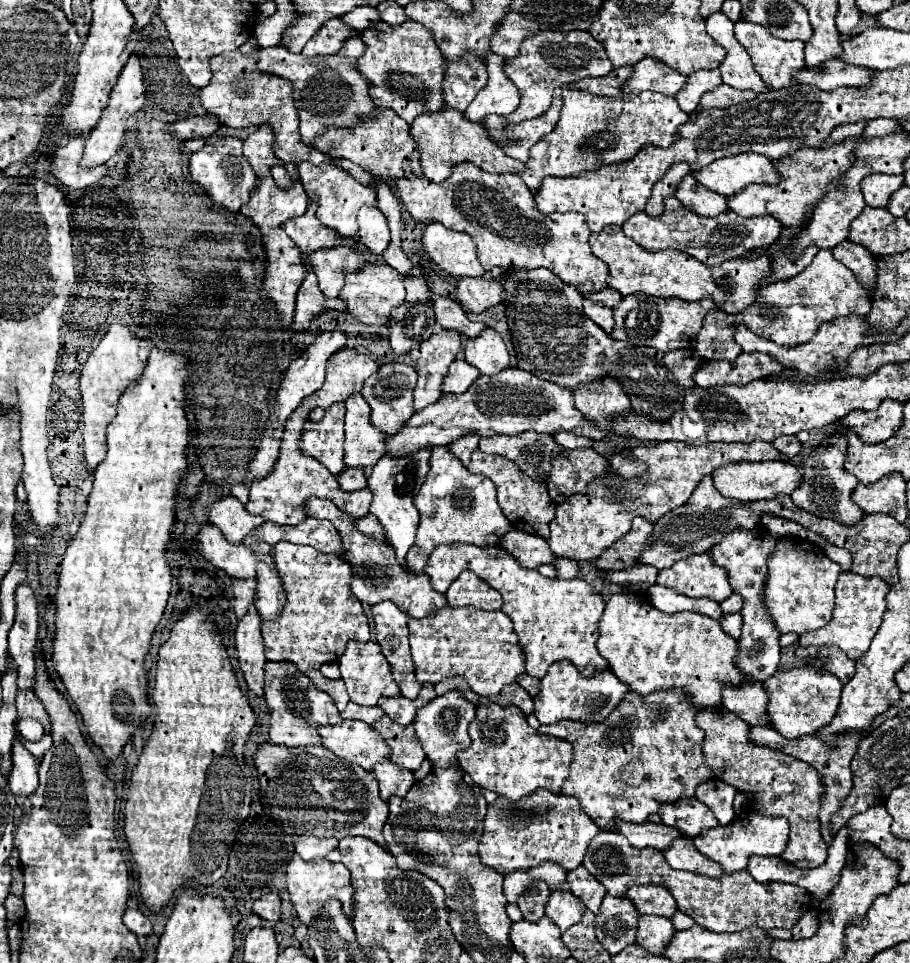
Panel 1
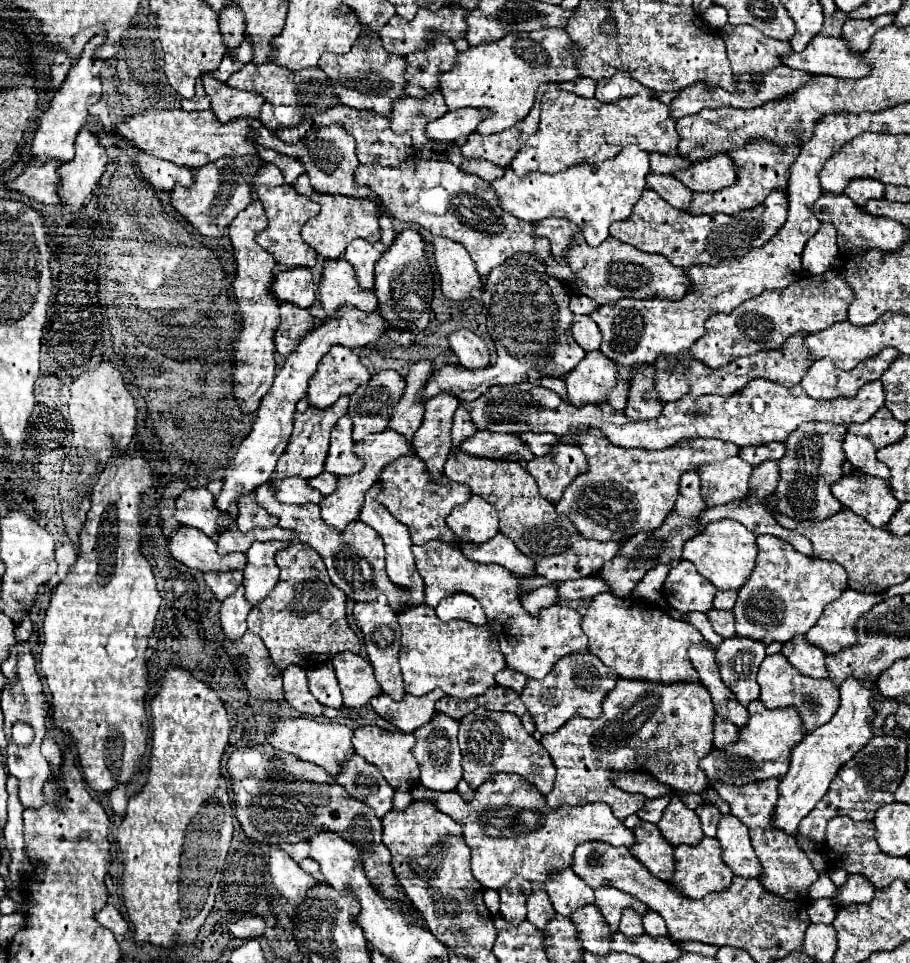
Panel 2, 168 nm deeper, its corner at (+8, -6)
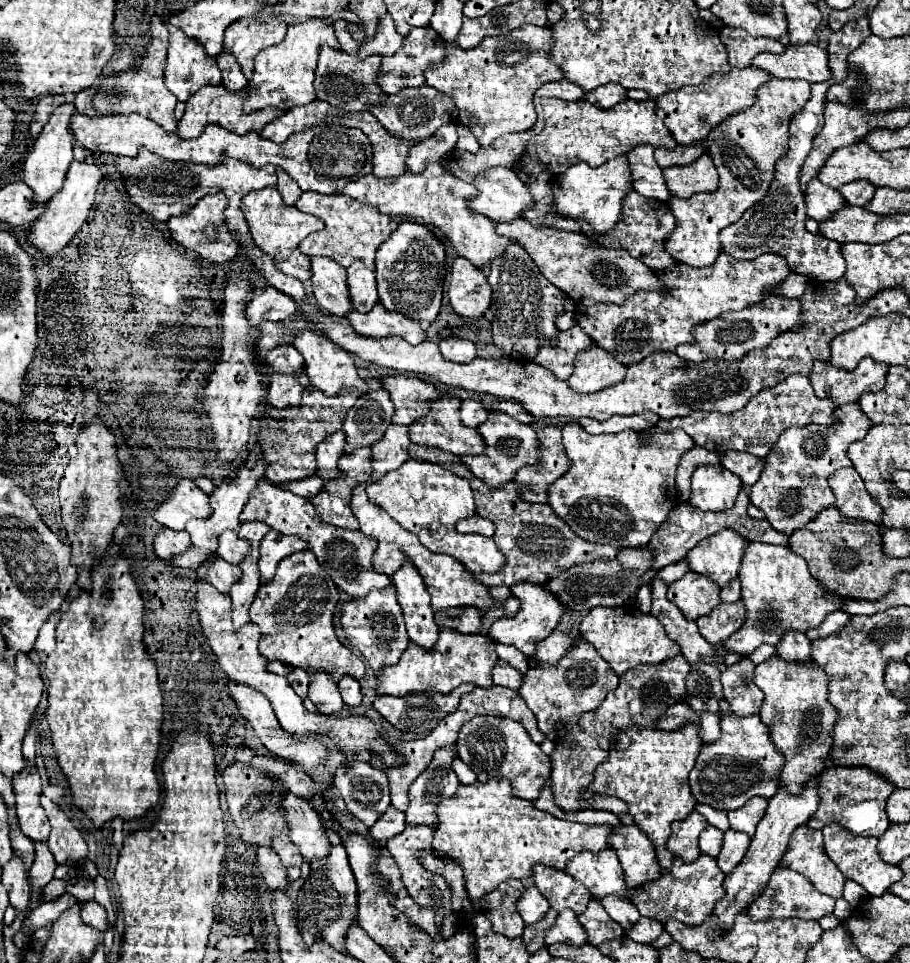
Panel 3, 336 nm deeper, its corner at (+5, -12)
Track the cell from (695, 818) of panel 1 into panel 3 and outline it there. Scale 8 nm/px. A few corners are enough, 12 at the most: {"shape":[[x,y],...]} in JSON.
{"shape":[[691,812],[671,824],[667,850],[685,862],[699,858],[707,820]]}

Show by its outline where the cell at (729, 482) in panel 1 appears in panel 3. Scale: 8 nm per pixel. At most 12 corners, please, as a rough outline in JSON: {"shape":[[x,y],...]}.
{"shape":[[723,464],[693,472],[693,506],[709,512],[733,508],[741,478]]}

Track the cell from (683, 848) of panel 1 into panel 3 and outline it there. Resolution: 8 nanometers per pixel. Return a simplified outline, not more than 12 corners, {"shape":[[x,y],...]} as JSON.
{"shape":[[613,826],[629,886],[661,876],[655,846],[639,826]]}

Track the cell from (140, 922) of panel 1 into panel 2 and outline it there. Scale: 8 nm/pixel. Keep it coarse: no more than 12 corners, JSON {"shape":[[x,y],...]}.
{"shape":[[112,904],[94,912],[104,928],[118,936],[130,932],[128,922]]}

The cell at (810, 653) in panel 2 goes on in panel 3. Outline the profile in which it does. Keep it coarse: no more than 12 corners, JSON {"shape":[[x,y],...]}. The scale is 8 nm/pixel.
{"shape":[[787,632],[777,654],[787,662],[811,664],[811,640]]}

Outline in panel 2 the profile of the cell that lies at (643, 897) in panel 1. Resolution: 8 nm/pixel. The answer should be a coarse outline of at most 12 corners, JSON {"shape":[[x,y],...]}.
{"shape":[[594,890],[594,904],[608,922],[610,932],[618,932],[624,906],[638,914],[648,910],[636,898],[620,890]]}

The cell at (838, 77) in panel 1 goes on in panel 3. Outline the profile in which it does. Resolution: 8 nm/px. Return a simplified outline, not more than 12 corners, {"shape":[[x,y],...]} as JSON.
{"shape":[[717,74],[657,98],[679,144],[755,104],[771,74]]}

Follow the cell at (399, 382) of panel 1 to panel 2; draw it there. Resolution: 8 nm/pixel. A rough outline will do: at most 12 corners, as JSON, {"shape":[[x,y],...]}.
{"shape":[[378,372],[350,396],[354,442],[388,426],[404,378]]}

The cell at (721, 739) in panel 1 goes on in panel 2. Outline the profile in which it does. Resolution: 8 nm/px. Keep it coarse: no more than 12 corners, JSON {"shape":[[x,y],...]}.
{"shape":[[780,780],[716,786],[750,830],[764,890],[806,902],[818,880],[796,838],[772,826]]}

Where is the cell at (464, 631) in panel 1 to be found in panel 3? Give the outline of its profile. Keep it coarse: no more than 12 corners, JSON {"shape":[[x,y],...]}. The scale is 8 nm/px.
{"shape":[[441,628],[427,652],[409,642],[383,668],[377,694],[459,684],[491,688],[499,656],[481,634]]}

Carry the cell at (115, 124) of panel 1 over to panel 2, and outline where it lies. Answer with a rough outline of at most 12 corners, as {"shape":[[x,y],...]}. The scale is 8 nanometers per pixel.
{"shape":[[90,126],[58,168],[64,216],[80,210],[106,170]]}

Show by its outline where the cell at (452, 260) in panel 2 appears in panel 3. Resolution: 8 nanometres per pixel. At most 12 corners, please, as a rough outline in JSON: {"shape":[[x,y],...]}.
{"shape":[[463,256],[451,268],[449,300],[465,318],[491,304],[485,274]]}

